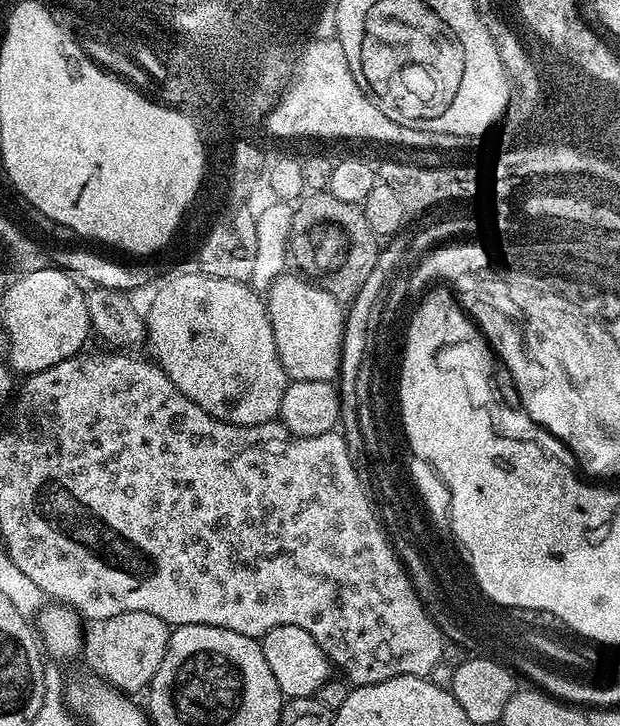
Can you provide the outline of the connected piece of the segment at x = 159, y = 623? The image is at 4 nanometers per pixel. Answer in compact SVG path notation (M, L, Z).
M130 610L126 614L114 614L114 618L106 618L95 625L90 632L90 648L96 659L96 668L101 672L103 681L125 694L143 693L152 683L154 674L158 674L158 666L162 666L162 658L166 658L166 646L172 637L172 628L155 614L146 614L146 610Z

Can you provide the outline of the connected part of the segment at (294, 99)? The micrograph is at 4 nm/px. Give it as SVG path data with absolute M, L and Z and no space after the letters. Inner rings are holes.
M335 38L311 40L303 45L303 50L296 62L292 82L284 89L284 102L272 116L272 128L278 134L300 134L307 132L308 140L316 138L344 138L346 140L370 140L384 142L391 147L420 148L420 140L416 136L424 136L427 132L414 130L413 127L401 126L398 122L391 121L373 104L363 85L359 84L356 76L350 70L349 62L345 58L345 50L340 40Z

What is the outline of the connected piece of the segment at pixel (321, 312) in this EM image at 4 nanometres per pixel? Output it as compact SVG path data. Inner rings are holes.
M285 274L279 276L267 289L266 303L270 326L274 330L274 346L282 362L289 381L293 380L331 380L335 381L340 374L340 347L344 337L345 309L325 288L309 282L303 275Z

